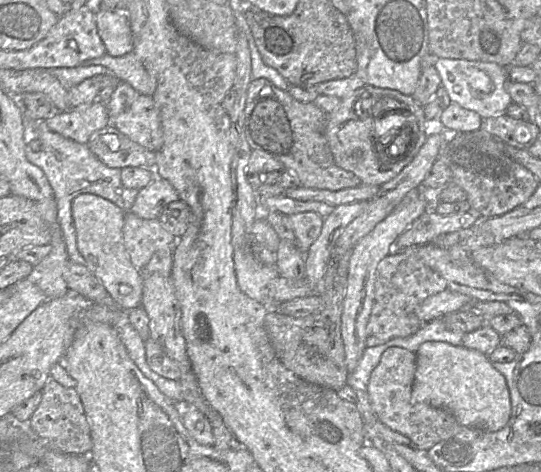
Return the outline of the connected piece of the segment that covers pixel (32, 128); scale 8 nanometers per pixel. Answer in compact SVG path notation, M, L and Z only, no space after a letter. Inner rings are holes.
M24 118L23 140L26 159L44 172L53 190L57 204L58 222L66 243L69 261L86 265L86 261L77 246L76 231L72 217L73 200L81 194L93 194L114 203L124 212L127 212L130 211L139 190L124 187L121 183L121 169L107 167L89 150L86 143L75 142L51 131L45 120ZM35 139L40 140L42 145L42 149L38 152L32 151L28 147L28 144Z

